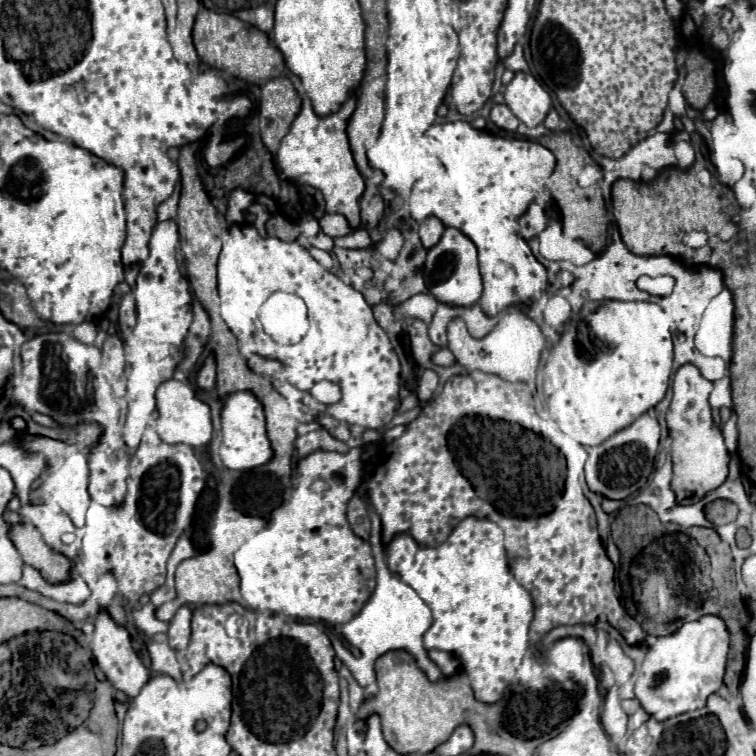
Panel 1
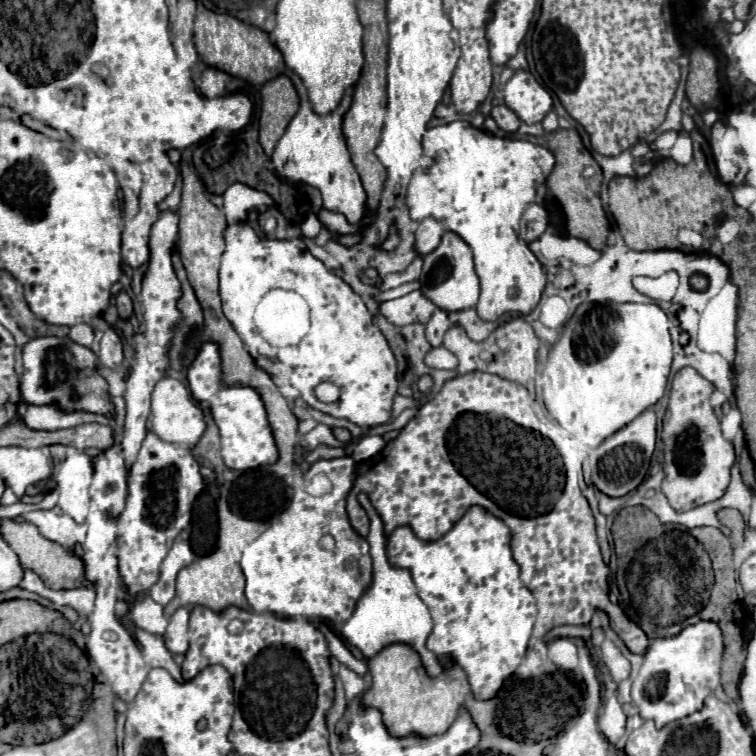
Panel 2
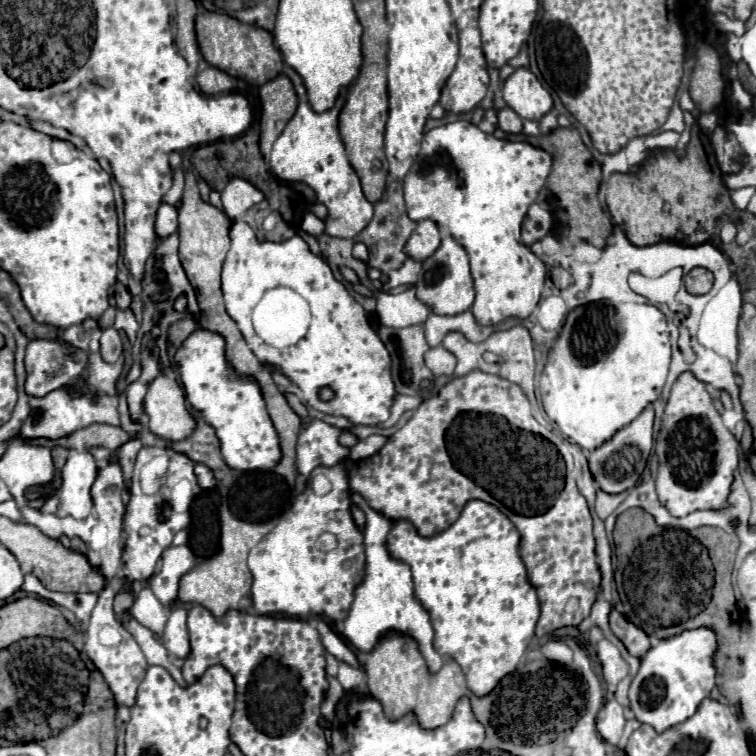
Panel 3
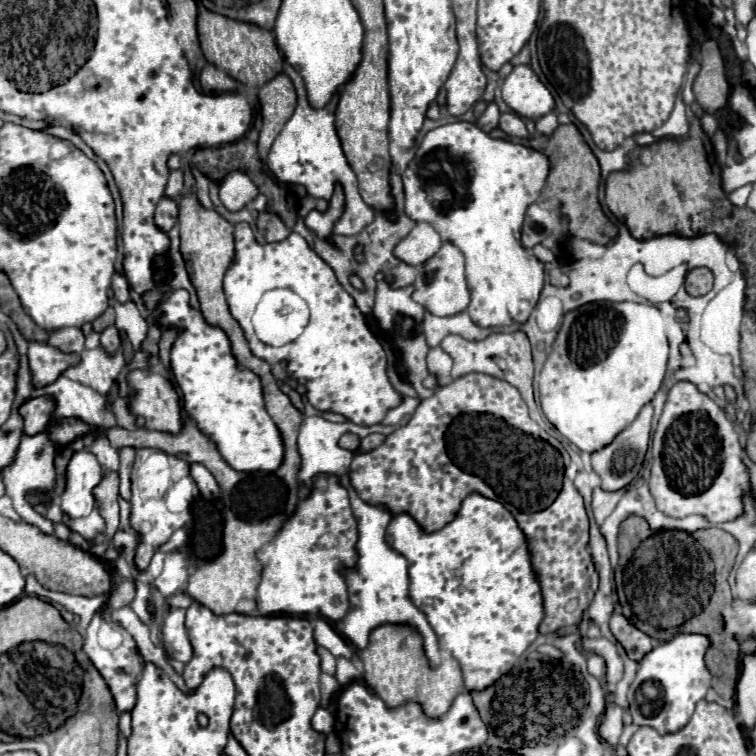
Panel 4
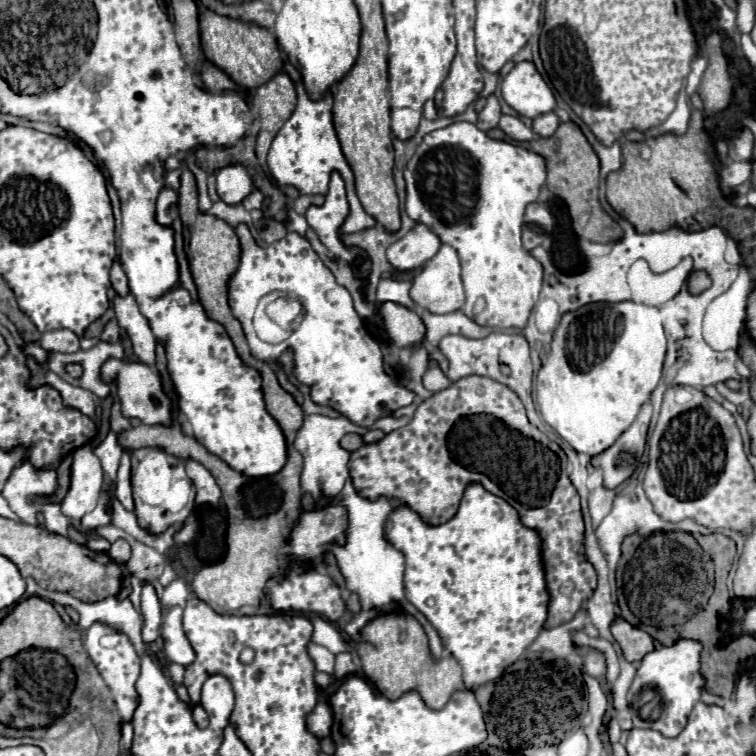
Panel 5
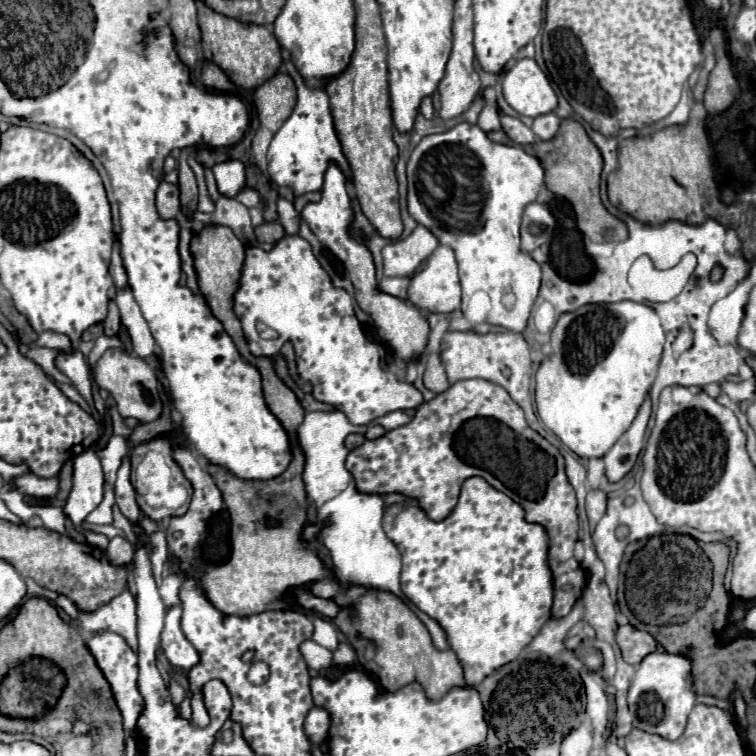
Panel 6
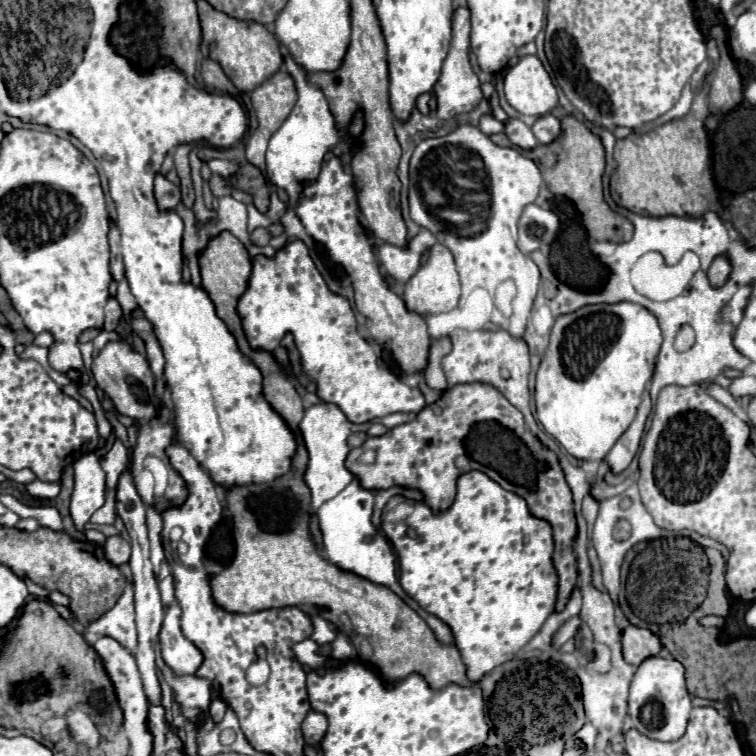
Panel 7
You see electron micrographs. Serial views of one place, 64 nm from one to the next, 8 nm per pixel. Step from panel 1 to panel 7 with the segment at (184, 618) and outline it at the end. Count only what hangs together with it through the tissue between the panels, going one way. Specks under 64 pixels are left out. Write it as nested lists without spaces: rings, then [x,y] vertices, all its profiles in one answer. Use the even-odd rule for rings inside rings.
[[[170,604],[160,630],[160,654],[176,676],[196,674],[204,656],[180,630],[180,606]]]

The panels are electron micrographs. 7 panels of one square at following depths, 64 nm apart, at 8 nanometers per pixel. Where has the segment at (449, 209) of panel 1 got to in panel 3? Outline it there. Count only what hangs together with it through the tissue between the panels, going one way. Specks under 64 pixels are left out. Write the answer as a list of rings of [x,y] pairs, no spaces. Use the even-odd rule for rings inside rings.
[[[452,122],[432,128],[422,140],[422,168],[418,174],[408,172],[404,178],[404,198],[408,202],[408,216],[414,222],[424,218],[436,222],[442,234],[450,234],[460,246],[466,248],[470,258],[470,274],[474,280],[476,298],[472,304],[472,314],[478,324],[490,326],[506,318],[528,318],[540,300],[544,288],[546,266],[536,258],[528,246],[520,240],[520,226],[526,216],[528,206],[536,200],[540,188],[550,174],[552,158],[548,152],[534,148],[526,142],[498,140],[492,134],[482,132],[472,122]]]

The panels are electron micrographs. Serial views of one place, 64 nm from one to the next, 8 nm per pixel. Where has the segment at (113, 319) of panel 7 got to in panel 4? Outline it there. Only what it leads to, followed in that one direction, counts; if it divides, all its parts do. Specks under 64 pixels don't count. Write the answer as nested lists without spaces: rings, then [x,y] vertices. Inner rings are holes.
[[[108,326],[108,328],[100,334],[100,344],[102,344],[110,354],[114,354],[114,352],[120,348],[120,336],[118,336],[116,326]]]

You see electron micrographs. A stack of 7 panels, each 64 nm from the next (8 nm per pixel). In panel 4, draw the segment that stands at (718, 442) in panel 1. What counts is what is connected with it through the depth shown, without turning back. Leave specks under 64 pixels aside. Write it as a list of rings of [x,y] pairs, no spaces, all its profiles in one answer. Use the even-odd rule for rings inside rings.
[[[674,384],[668,392],[664,412],[652,436],[654,462],[648,478],[648,488],[656,502],[656,508],[670,518],[686,518],[690,514],[698,514],[704,516],[710,524],[724,524],[736,520],[744,514],[742,496],[750,492],[750,474],[742,462],[742,454],[744,450],[740,446],[738,432],[726,418],[726,412],[706,394],[698,392],[694,384]]]

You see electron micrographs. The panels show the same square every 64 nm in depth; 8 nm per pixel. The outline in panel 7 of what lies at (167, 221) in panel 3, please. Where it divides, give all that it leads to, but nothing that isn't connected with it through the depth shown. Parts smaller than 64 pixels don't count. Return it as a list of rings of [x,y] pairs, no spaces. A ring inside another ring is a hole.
[[[156,174],[156,178],[154,178],[154,194],[156,194],[156,202],[162,210],[172,210],[180,202],[180,186],[172,184],[162,174]]]

